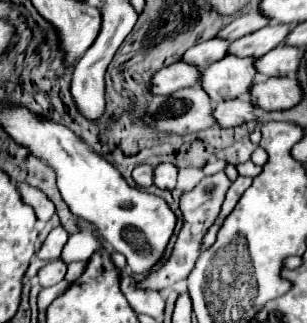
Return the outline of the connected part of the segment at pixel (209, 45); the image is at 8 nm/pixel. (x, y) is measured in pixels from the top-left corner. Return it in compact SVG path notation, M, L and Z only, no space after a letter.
M219 38L199 42L199 44L191 46L189 50L185 50L185 54L181 56L181 62L187 62L187 64L197 66L197 68L205 68L211 62L221 60L225 56L227 44L229 44L227 40L219 40Z

